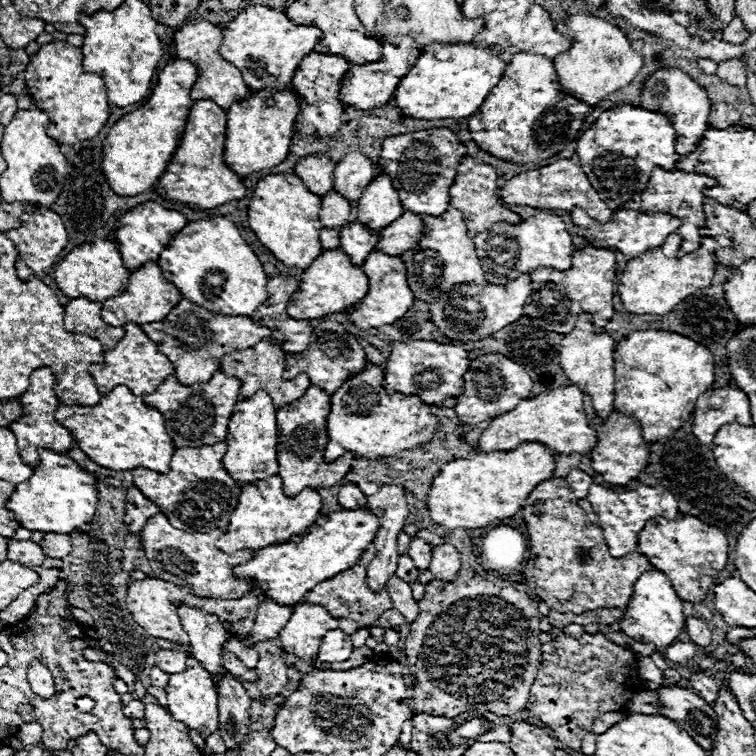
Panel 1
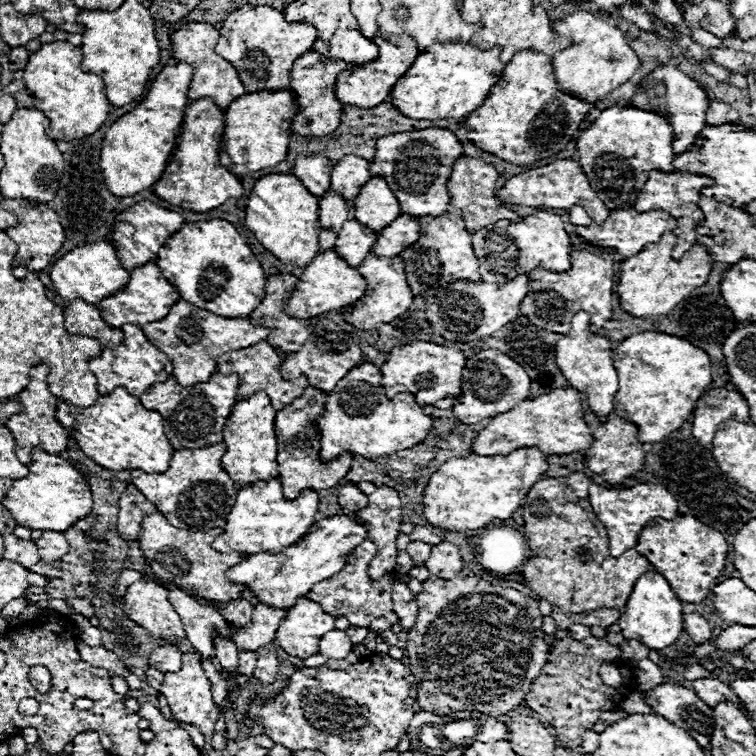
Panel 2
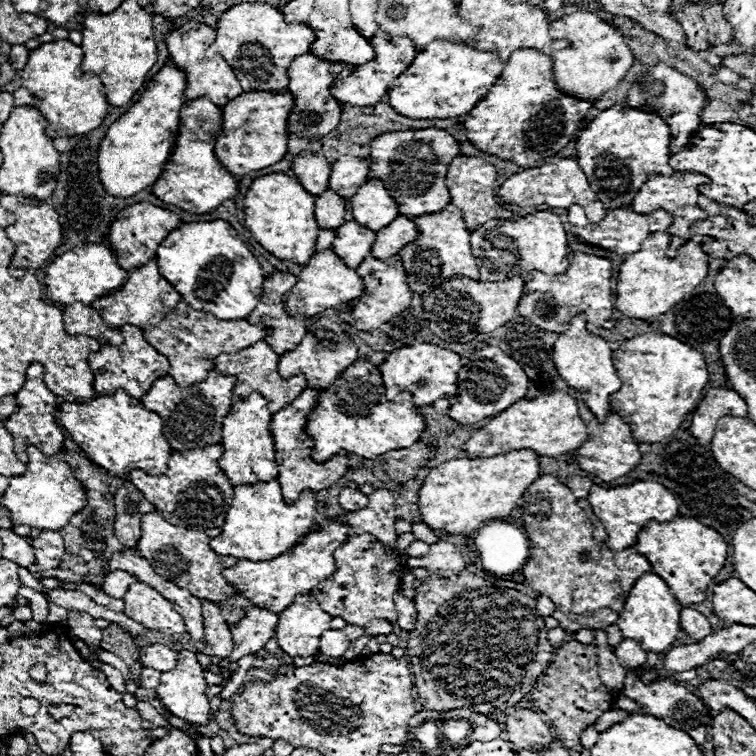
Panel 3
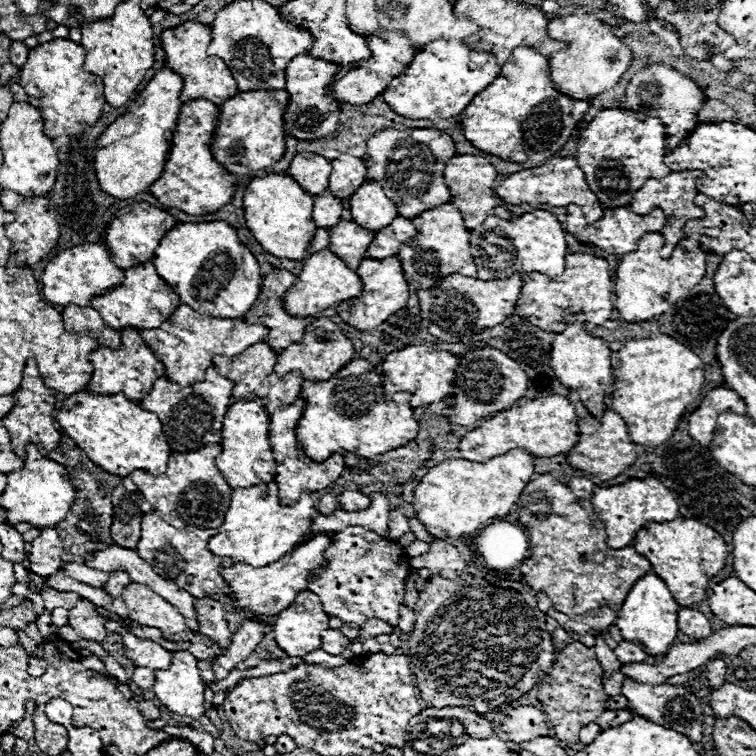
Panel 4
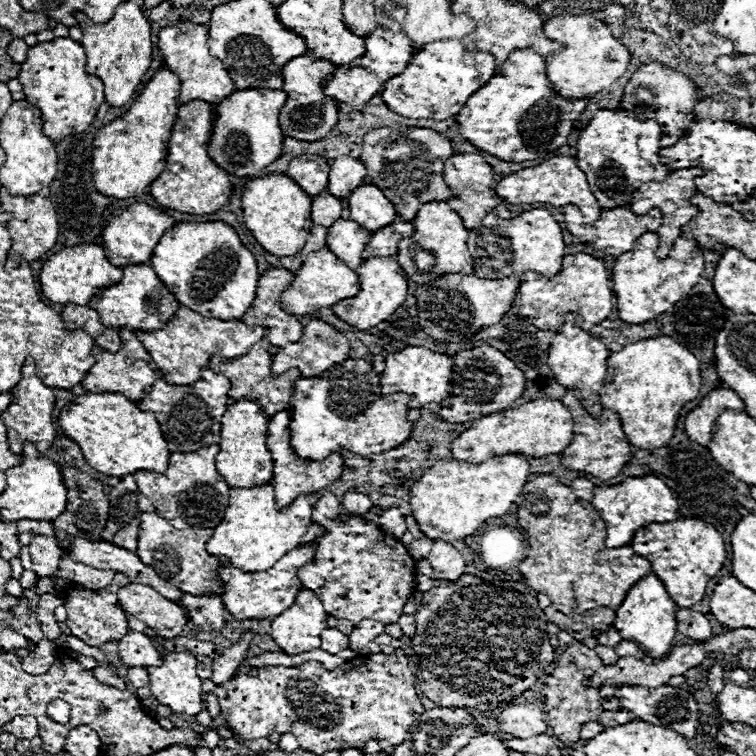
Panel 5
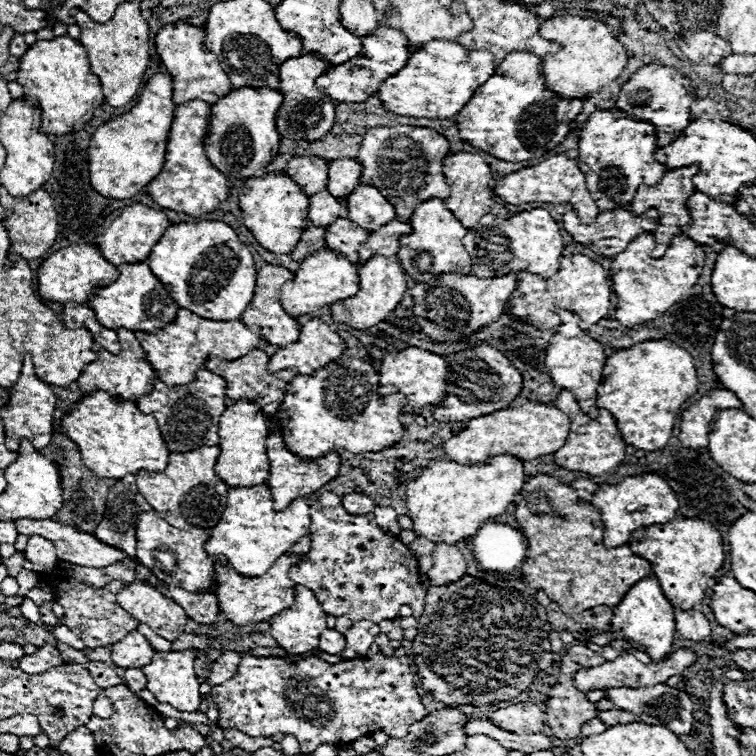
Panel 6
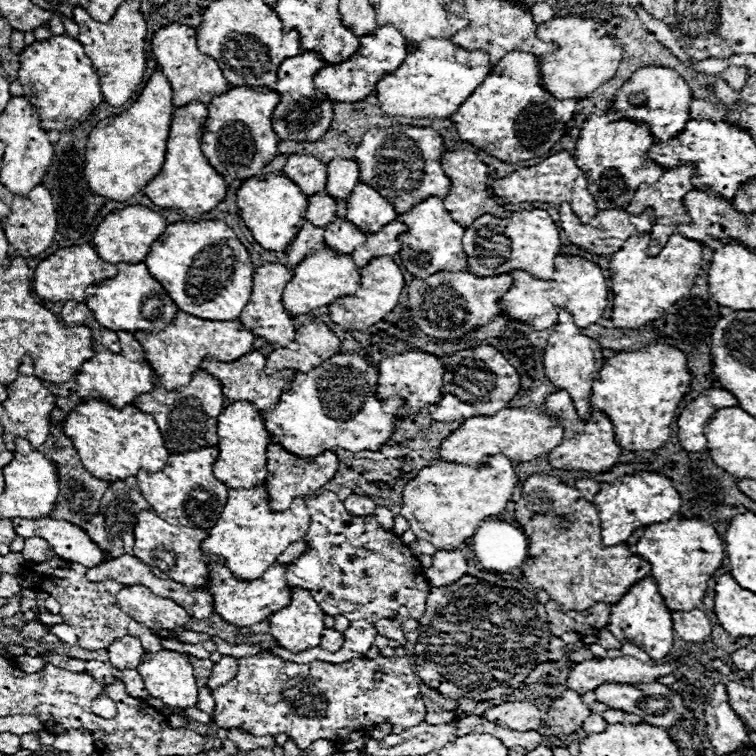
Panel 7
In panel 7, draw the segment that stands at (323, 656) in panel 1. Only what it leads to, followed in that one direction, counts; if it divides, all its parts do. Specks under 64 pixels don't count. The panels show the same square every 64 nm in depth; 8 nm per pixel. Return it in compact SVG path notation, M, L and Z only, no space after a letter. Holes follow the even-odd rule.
M326 628L326 630L322 632L320 648L328 650L328 652L336 652L336 650L342 648L342 644L344 644L344 634L342 634L342 632L338 632L338 630L334 630L334 628Z

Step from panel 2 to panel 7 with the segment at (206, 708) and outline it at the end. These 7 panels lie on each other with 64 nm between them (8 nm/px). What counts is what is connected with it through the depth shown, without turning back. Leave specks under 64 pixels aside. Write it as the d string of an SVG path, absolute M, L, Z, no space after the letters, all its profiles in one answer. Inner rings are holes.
M172 650L148 652L136 668L150 696L172 708L188 708L198 702L198 686L188 656Z

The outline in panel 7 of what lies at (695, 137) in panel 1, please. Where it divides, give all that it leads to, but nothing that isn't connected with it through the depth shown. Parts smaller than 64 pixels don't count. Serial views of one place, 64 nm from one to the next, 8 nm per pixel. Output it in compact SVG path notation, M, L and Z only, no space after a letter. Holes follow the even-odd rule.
M648 66L636 70L630 80L624 82L620 92L614 96L612 110L618 112L622 118L644 122L656 142L664 142L680 132L684 124L690 120L688 116L688 100L692 100L692 92L684 78L676 74L672 68L660 68L660 66Z

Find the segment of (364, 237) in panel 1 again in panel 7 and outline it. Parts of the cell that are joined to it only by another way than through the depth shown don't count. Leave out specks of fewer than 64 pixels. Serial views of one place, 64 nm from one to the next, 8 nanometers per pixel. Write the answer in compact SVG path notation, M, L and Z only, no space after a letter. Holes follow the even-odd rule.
M336 218L324 228L324 244L340 254L352 254L360 244L364 244L366 234L352 222Z

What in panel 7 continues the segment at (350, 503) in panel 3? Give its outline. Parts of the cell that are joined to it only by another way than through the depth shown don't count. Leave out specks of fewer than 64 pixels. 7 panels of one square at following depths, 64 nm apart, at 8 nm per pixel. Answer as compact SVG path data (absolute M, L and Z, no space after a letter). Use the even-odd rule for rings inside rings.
M350 494L350 496L344 500L344 508L348 508L348 512L352 512L352 516L372 516L376 504L374 504L368 496Z

